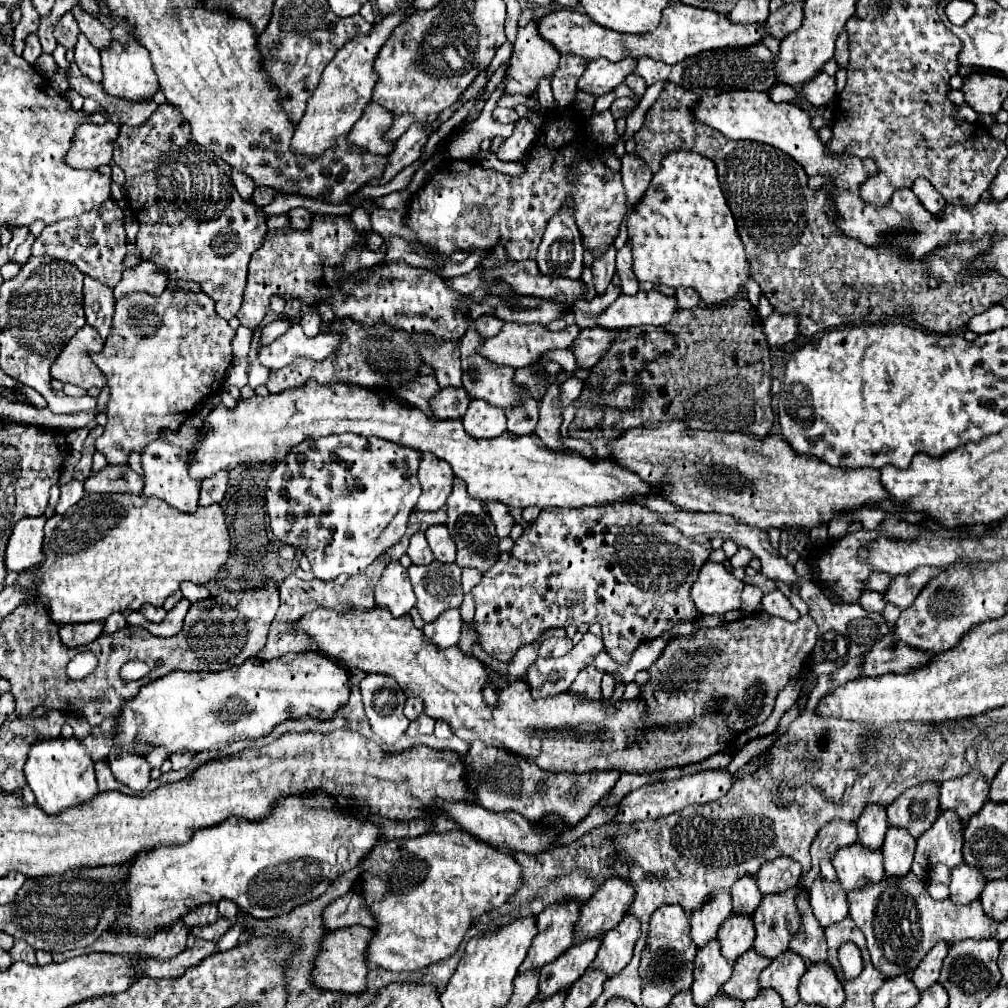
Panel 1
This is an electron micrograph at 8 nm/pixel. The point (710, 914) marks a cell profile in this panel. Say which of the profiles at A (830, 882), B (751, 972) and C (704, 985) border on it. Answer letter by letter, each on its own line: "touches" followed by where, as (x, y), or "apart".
A: apart
B: apart
C: touches (706, 943)

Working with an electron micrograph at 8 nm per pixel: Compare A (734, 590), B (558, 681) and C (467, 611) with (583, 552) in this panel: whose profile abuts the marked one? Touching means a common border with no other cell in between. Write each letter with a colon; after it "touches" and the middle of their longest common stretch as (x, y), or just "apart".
A: touches (693, 585)
B: touches (603, 642)
C: touches (475, 607)

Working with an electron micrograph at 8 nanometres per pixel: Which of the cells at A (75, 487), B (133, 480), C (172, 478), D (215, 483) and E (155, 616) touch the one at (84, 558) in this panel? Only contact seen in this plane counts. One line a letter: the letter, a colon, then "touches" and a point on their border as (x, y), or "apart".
A: touches (71, 505)
B: touches (114, 492)
C: touches (169, 505)
D: touches (208, 505)
E: touches (151, 604)

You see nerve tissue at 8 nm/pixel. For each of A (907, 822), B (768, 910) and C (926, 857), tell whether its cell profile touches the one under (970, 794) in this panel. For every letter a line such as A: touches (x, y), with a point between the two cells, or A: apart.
A: touches (939, 796)
B: apart
C: touches (955, 812)

